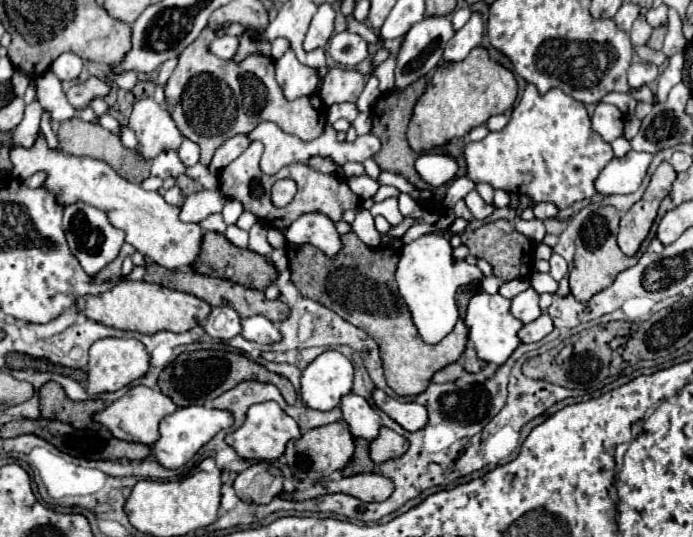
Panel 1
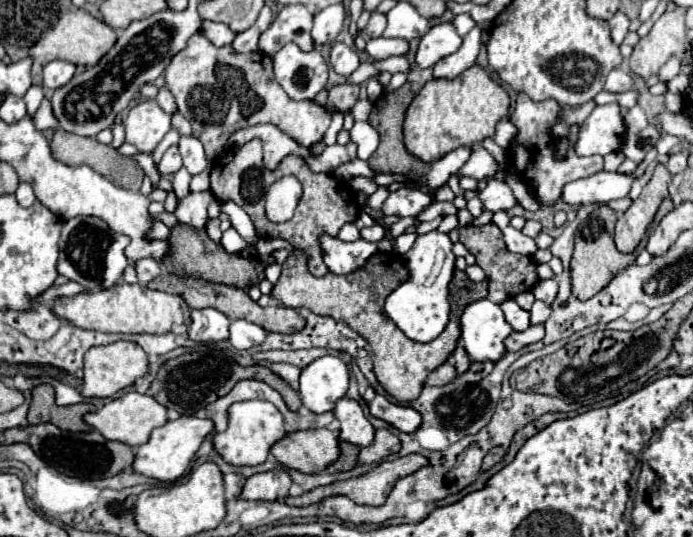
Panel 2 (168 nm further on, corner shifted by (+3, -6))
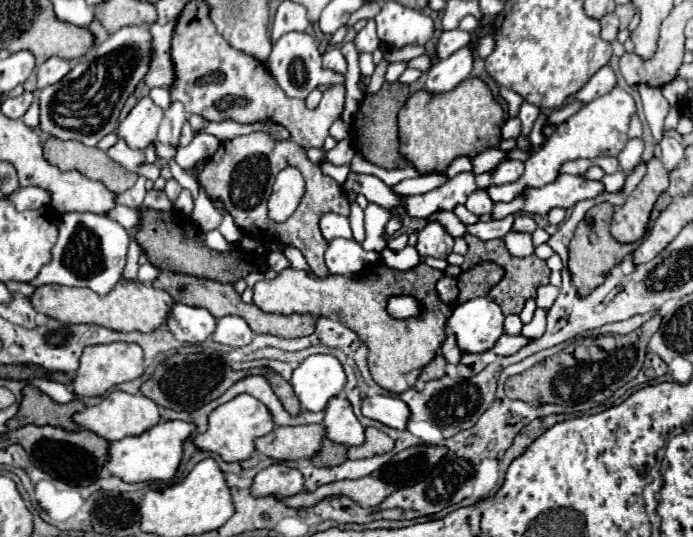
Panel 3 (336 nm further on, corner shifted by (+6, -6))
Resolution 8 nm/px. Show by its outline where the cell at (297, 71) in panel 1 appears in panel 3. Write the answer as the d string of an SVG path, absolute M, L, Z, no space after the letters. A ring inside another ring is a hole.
M304 32L284 34L274 44L274 48L270 52L270 58L268 58L268 64L270 64L270 74L276 78L276 82L286 92L286 96L292 96L292 98L302 98L304 100L314 88L318 88L322 84L332 86L332 84L342 84L344 82L342 74L336 74L334 70L326 70L322 66L322 56L318 52L316 40L310 34L304 34Z

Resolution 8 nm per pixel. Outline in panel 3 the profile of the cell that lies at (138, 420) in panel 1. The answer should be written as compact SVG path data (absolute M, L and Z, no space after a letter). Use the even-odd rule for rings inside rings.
M116 390L116 392L110 392L100 404L74 414L74 422L80 424L82 428L106 438L108 442L116 442L126 436L140 436L142 432L150 430L152 426L156 426L160 422L160 414L158 414L158 406L144 394L140 394L140 392L128 394L128 392Z

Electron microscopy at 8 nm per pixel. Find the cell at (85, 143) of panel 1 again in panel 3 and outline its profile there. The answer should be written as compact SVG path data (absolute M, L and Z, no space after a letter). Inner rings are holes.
M48 138L44 144L44 158L60 170L78 170L90 180L98 180L108 190L122 194L134 186L138 176L116 164L104 150L84 146L78 140Z

